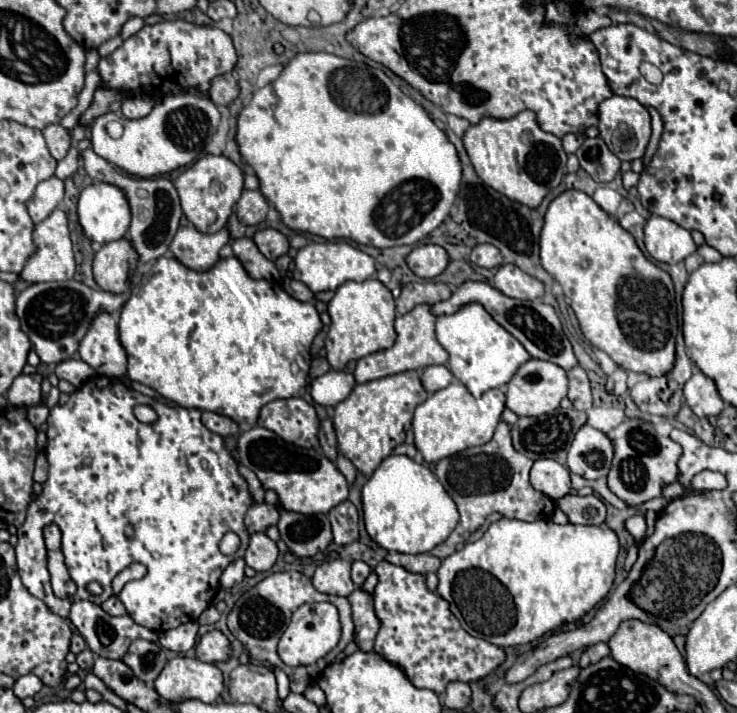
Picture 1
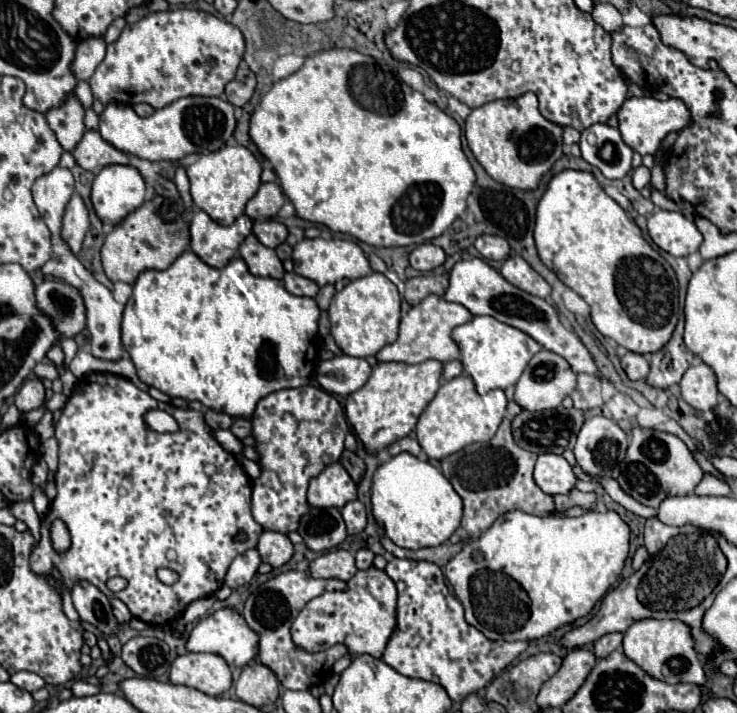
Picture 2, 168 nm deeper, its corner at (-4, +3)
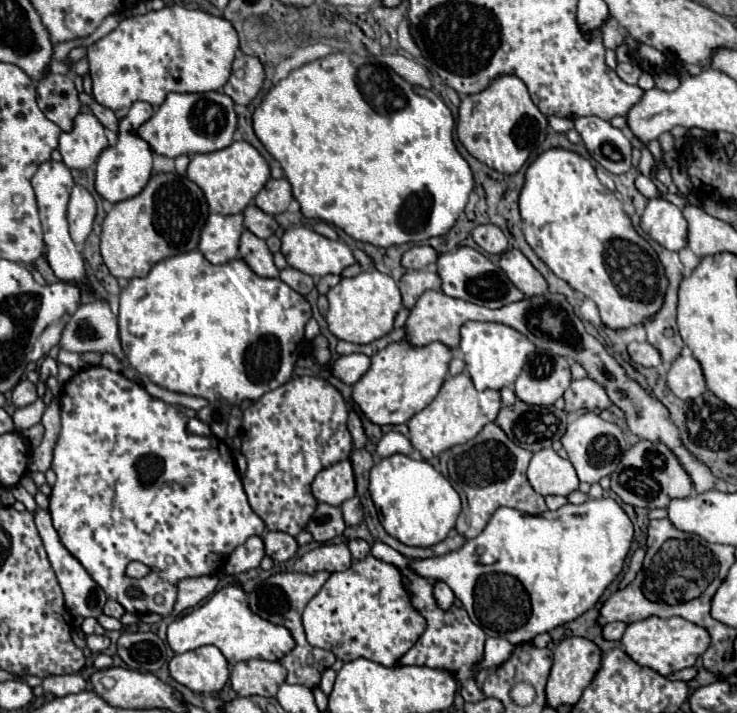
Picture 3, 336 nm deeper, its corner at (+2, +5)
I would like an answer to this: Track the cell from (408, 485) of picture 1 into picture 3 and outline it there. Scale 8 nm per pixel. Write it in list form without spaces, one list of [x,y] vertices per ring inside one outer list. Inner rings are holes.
[[[390,455],[370,471],[370,497],[382,515],[388,535],[414,547],[432,547],[446,539],[460,513],[460,495],[428,461],[414,461],[408,455]]]

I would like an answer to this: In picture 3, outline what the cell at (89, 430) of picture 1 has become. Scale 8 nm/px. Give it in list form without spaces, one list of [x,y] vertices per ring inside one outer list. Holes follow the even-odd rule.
[[[90,365],[82,371],[78,371],[74,375],[74,381],[70,379],[64,385],[62,397],[60,397],[60,407],[62,407],[62,429],[60,429],[60,437],[56,441],[54,457],[52,457],[52,469],[56,473],[56,483],[52,487],[52,495],[50,495],[50,515],[52,515],[52,521],[54,521],[54,529],[56,529],[62,545],[68,549],[68,553],[72,557],[76,557],[82,563],[82,567],[90,573],[90,577],[106,591],[106,595],[116,599],[128,613],[144,615],[148,611],[148,613],[170,615],[170,611],[174,607],[174,601],[176,601],[178,581],[188,579],[188,577],[202,577],[202,575],[220,573],[220,567],[224,565],[226,557],[238,545],[242,545],[252,535],[262,535],[264,533],[262,519],[250,509],[250,505],[246,501],[246,493],[242,489],[242,479],[236,471],[232,453],[226,447],[226,443],[218,437],[202,437],[202,435],[186,433],[188,417],[182,411],[178,411],[174,405],[168,405],[168,403],[164,403],[156,397],[150,397],[144,391],[144,387],[138,385],[136,381],[130,381],[122,373],[114,373],[114,371],[110,371],[102,365]],[[130,561],[140,561],[140,563],[148,565],[152,569],[152,573],[148,573],[142,579],[126,577],[124,571],[126,571]],[[130,587],[136,587],[138,591],[142,591],[142,597],[130,597],[128,595]]]

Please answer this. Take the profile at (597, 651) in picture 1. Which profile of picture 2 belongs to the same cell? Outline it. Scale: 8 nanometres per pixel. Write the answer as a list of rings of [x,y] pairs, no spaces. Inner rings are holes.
[[[608,633],[602,635],[596,643],[594,643],[594,655],[596,657],[604,657],[616,649],[622,649],[622,633]]]

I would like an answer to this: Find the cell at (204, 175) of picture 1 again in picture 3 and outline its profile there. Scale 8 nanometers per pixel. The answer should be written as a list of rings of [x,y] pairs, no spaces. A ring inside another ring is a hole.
[[[234,141],[232,145],[220,151],[196,153],[188,165],[188,177],[202,189],[206,203],[210,205],[210,211],[234,215],[242,213],[248,207],[248,203],[252,203],[256,193],[270,179],[270,169],[264,157],[250,143]]]

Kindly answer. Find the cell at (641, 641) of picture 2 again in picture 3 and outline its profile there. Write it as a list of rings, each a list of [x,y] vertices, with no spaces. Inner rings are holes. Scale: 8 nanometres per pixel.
[[[648,617],[648,619],[642,619],[642,621],[630,623],[626,627],[626,633],[622,637],[622,645],[624,645],[626,655],[632,661],[636,661],[642,667],[650,667],[656,673],[668,677],[674,671],[694,667],[696,659],[710,645],[710,635],[708,635],[706,629],[686,621],[682,617],[668,617],[668,619]]]

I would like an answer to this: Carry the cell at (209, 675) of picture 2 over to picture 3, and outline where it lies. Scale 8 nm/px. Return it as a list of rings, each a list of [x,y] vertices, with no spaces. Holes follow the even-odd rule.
[[[204,645],[182,655],[174,655],[168,669],[176,683],[194,693],[216,693],[230,677],[228,663],[214,645]]]

